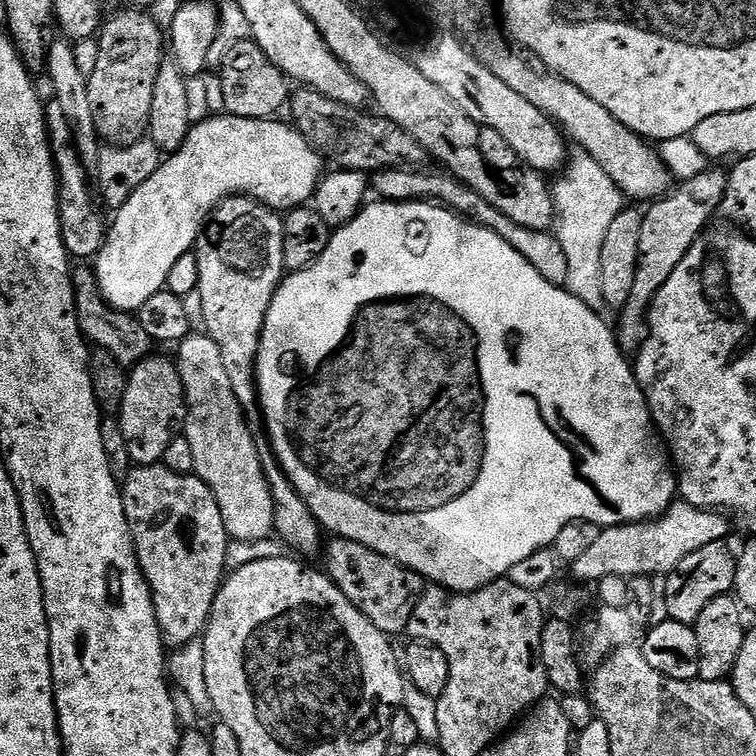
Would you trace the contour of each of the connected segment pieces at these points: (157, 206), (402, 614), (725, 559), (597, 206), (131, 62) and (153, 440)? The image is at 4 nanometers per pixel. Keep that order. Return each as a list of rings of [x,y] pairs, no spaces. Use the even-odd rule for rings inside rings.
[[[227,114],[197,119],[186,134],[186,142],[177,152],[171,153],[126,198],[121,208],[115,209],[110,227],[104,237],[102,250],[94,257],[94,271],[100,293],[110,307],[120,312],[139,313],[142,302],[154,294],[165,291],[167,275],[174,262],[191,253],[196,247],[198,234],[204,228],[217,205],[230,196],[251,196],[259,204],[273,210],[291,210],[307,205],[315,197],[321,176],[325,175],[326,164],[311,142],[291,123],[279,124],[279,119],[251,120]]]
[[[332,538],[329,544],[327,541],[322,552],[323,560],[326,575],[342,594],[346,594],[346,598],[350,598],[350,602],[354,602],[354,606],[358,606],[358,610],[362,610],[362,614],[366,614],[366,618],[370,618],[370,622],[374,622],[374,626],[378,626],[378,630],[393,634],[407,629],[410,614],[414,614],[414,606],[418,606],[426,587],[424,577],[389,556],[343,538]]]
[[[724,540],[710,542],[710,546],[702,546],[702,550],[694,550],[690,558],[682,558],[678,566],[666,577],[668,593],[663,593],[662,608],[666,611],[667,619],[683,624],[695,625],[698,614],[706,610],[714,598],[729,595],[734,589],[734,574],[736,573],[735,551],[727,548]]]
[[[573,151],[566,161],[566,171],[560,175],[555,177],[556,184],[554,180],[551,190],[556,207],[554,235],[562,242],[568,266],[563,287],[586,302],[594,314],[607,317],[610,309],[602,294],[602,242],[614,218],[618,218],[618,214],[624,211],[626,197],[610,178],[610,174],[606,174],[606,170],[602,170],[602,166],[598,166],[598,162],[594,162],[594,158],[585,152]]]
[[[129,7],[128,12],[120,12],[103,21],[98,33],[100,49],[98,63],[94,66],[94,74],[88,78],[90,90],[90,114],[94,114],[94,126],[98,130],[101,141],[105,145],[125,148],[137,144],[148,134],[150,122],[150,105],[154,102],[154,82],[158,70],[166,58],[166,32],[160,29],[160,24],[148,10]]]
[[[153,354],[135,365],[128,372],[126,394],[118,413],[122,438],[126,438],[126,450],[133,465],[161,463],[170,442],[183,429],[187,413],[184,387],[175,359],[168,357],[167,360],[164,356]]]

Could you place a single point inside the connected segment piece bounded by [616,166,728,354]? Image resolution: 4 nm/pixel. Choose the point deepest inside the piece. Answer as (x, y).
(672, 223)

